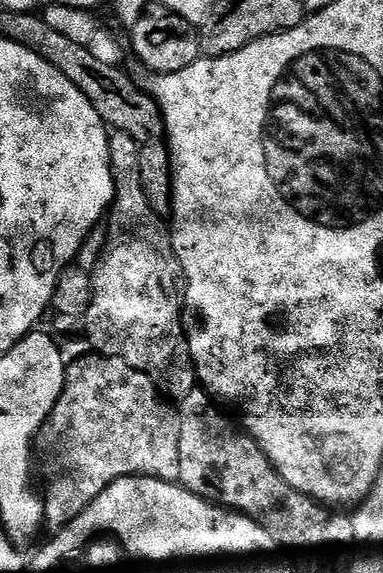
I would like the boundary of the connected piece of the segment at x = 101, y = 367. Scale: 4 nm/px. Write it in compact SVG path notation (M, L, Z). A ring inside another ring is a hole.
M91 352L87 356L79 358L78 361L67 365L66 379L64 380L64 388L60 392L60 400L56 400L56 404L52 408L52 412L48 415L48 417L46 417L42 427L38 429L38 436L34 440L33 449L36 455L37 465L40 467L40 474L42 470L43 476L46 477L46 490L44 489L44 493L42 494L42 507L44 508L45 525L47 527L51 526L51 531L57 532L59 530L63 530L65 526L69 524L69 522L76 520L76 516L80 516L80 512L84 512L84 508L88 508L88 504L92 504L92 500L96 500L96 496L100 496L100 492L104 492L111 484L113 484L116 480L120 480L121 478L155 478L156 480L160 480L161 482L178 482L178 423L176 421L175 411L171 409L171 407L169 410L169 408L166 407L162 402L166 403L164 401L163 395L159 393L152 380L150 380L142 370L132 368L124 360L120 360L119 358L105 358L102 354Z

